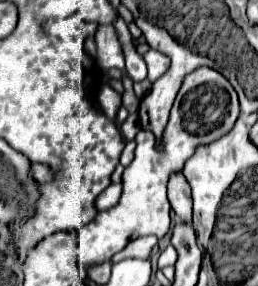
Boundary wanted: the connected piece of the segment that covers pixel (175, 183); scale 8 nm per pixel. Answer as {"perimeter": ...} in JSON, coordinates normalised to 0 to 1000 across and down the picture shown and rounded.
{"perimeter":[[[705,598],[667,605],[651,633],[651,696],[667,731],[705,773],[744,773],[744,689],[736,689],[736,654]]]}

